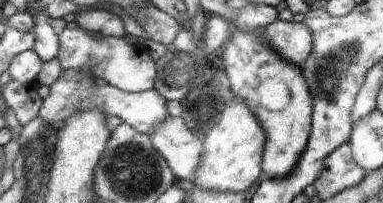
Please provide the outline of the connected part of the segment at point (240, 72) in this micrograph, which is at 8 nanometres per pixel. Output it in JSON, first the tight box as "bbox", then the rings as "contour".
{"bbox":[220,27,313,178],"contour":[[[234,27],[220,58],[224,61],[232,94],[245,101],[265,131],[262,172],[269,178],[287,177],[295,171],[310,137],[313,101],[300,67],[281,59],[265,43],[261,31],[241,31]]]}

